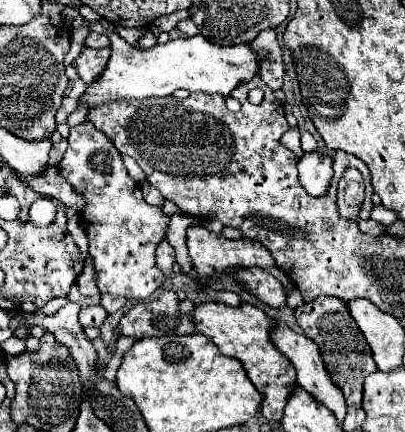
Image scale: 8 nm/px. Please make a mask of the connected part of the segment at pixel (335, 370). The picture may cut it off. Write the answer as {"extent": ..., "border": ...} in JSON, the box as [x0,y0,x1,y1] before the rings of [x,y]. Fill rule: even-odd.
{"extent":[294,296,376,408],"border":[[[330,296],[314,298],[314,302],[306,302],[294,310],[298,326],[304,330],[304,334],[314,340],[320,348],[322,360],[330,372],[330,378],[334,384],[344,392],[346,404],[352,408],[360,408],[362,402],[362,382],[364,376],[376,372],[376,364],[370,352],[368,342],[364,340],[364,334],[358,330],[354,318],[346,310],[346,302]]]}

